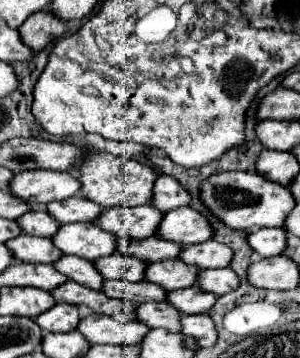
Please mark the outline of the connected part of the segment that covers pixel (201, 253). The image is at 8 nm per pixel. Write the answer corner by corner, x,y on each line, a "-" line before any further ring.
204,241
198,245
188,245
182,249
180,259
192,265
198,265
200,269
216,269
226,267
232,263
232,249
220,241

